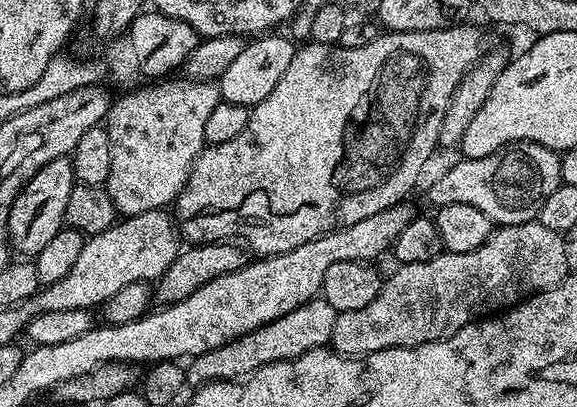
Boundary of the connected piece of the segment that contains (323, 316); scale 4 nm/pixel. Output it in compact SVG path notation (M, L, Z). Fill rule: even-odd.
M313 297L307 303L295 307L295 311L287 311L287 315L255 331L244 333L241 337L228 341L226 345L192 358L185 369L186 382L190 386L200 387L211 381L236 381L271 363L290 361L312 349L324 349L329 345L337 315L335 307L331 307L331 303L327 303L324 297Z

